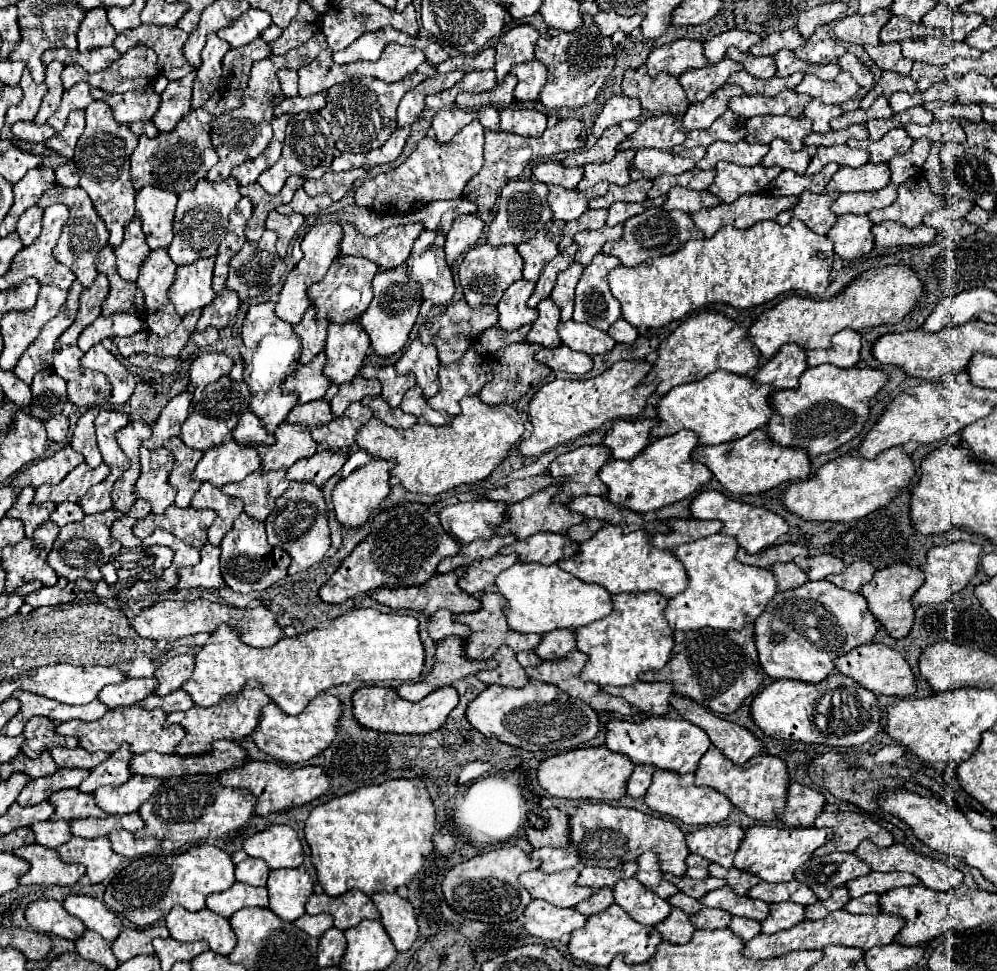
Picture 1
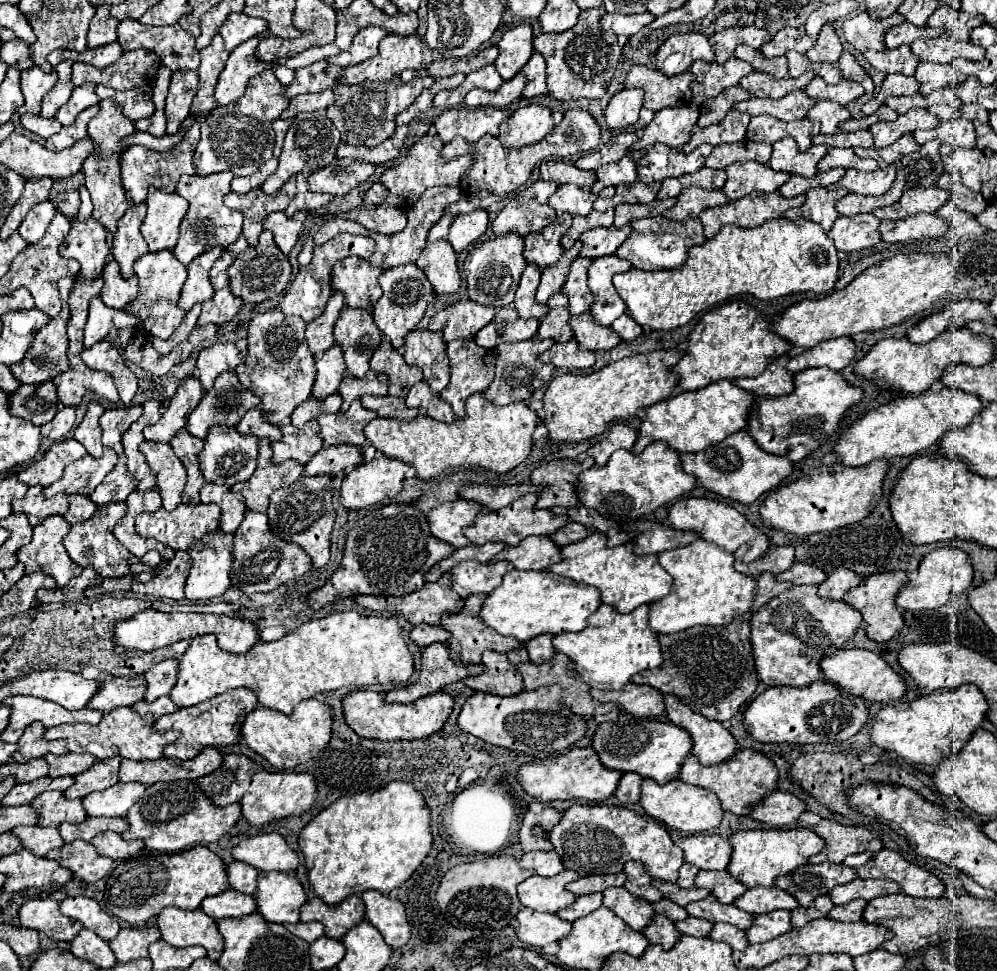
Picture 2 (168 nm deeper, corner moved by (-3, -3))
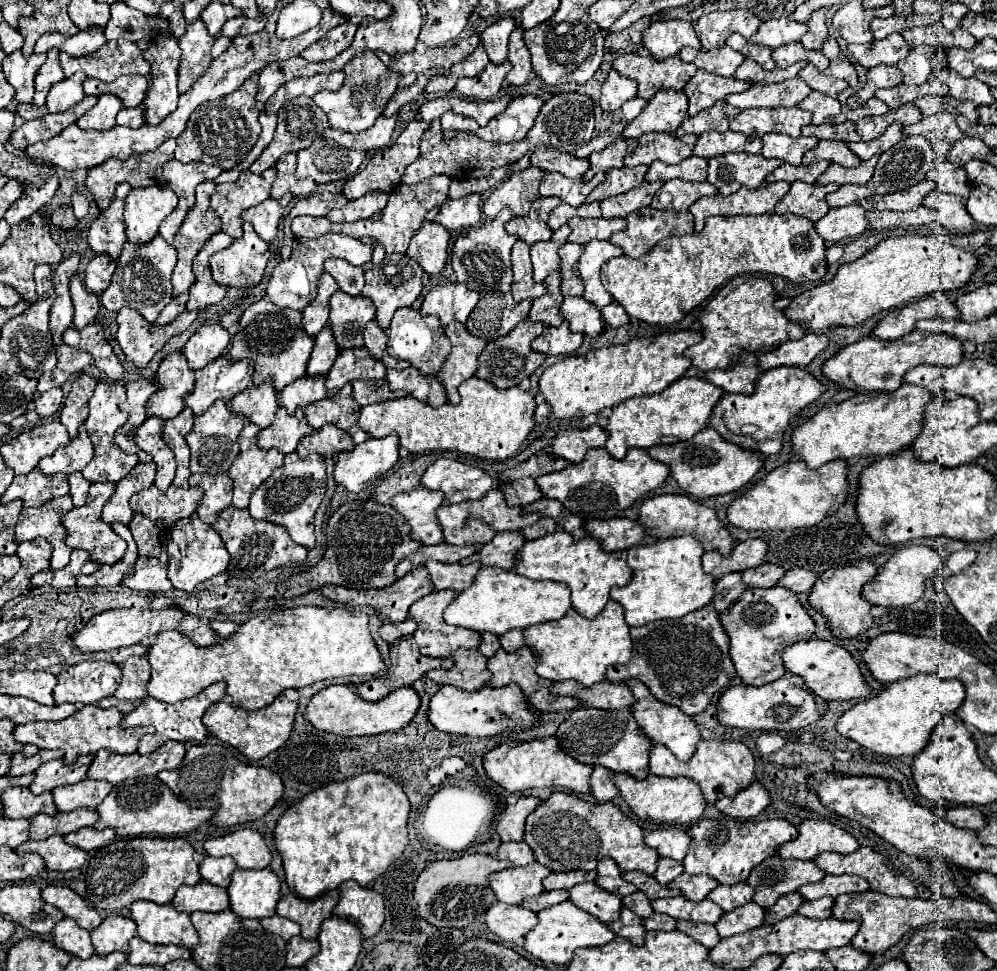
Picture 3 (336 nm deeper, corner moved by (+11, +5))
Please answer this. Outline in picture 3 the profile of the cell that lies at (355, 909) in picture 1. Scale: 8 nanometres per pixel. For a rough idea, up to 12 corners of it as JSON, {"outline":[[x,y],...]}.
{"outline":[[330,890],[314,900],[294,892],[280,898],[276,914],[300,924],[316,940],[322,920],[340,898]]}

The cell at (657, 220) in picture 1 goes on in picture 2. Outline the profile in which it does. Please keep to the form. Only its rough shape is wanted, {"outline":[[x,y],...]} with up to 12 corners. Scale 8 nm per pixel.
{"outline":[[634,218],[616,250],[638,270],[672,270],[704,244],[698,218]]}

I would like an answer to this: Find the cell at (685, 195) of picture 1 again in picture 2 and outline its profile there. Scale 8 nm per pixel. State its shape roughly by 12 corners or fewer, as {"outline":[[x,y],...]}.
{"outline":[[684,188],[676,206],[666,210],[668,220],[698,218],[710,206],[728,198],[722,190]]}

